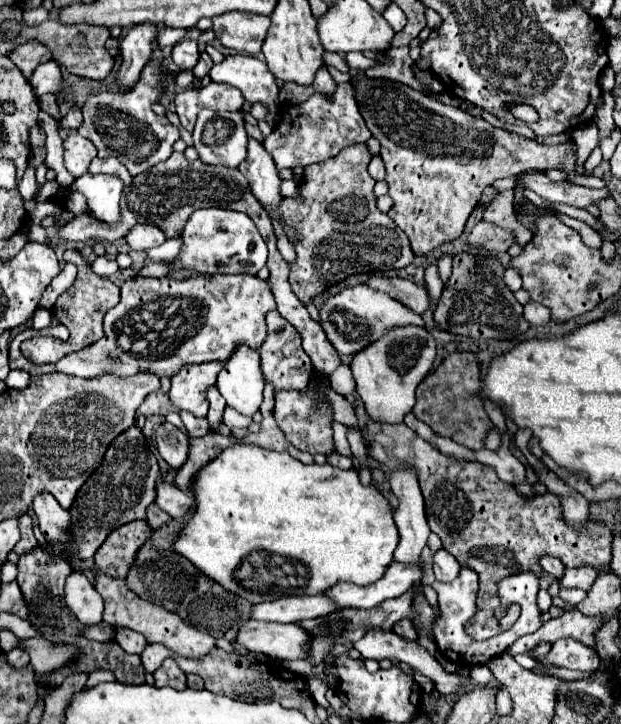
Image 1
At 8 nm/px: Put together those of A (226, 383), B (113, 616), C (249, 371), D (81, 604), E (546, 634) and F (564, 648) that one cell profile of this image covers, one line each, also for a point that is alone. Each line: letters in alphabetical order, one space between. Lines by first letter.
A C
B
D
E
F

